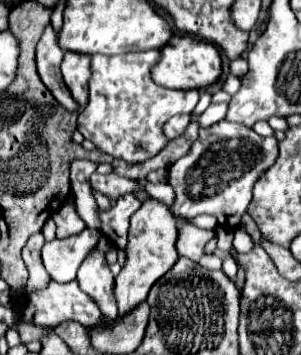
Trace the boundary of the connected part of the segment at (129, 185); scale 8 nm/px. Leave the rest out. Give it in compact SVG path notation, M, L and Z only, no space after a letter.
M94 172L90 176L90 184L94 190L102 192L104 196L108 196L112 202L116 202L118 198L122 198L126 192L134 192L134 190L142 190L138 186L138 182L134 180L128 180L128 178L122 178L118 174L108 174L108 176L102 176L98 172Z

